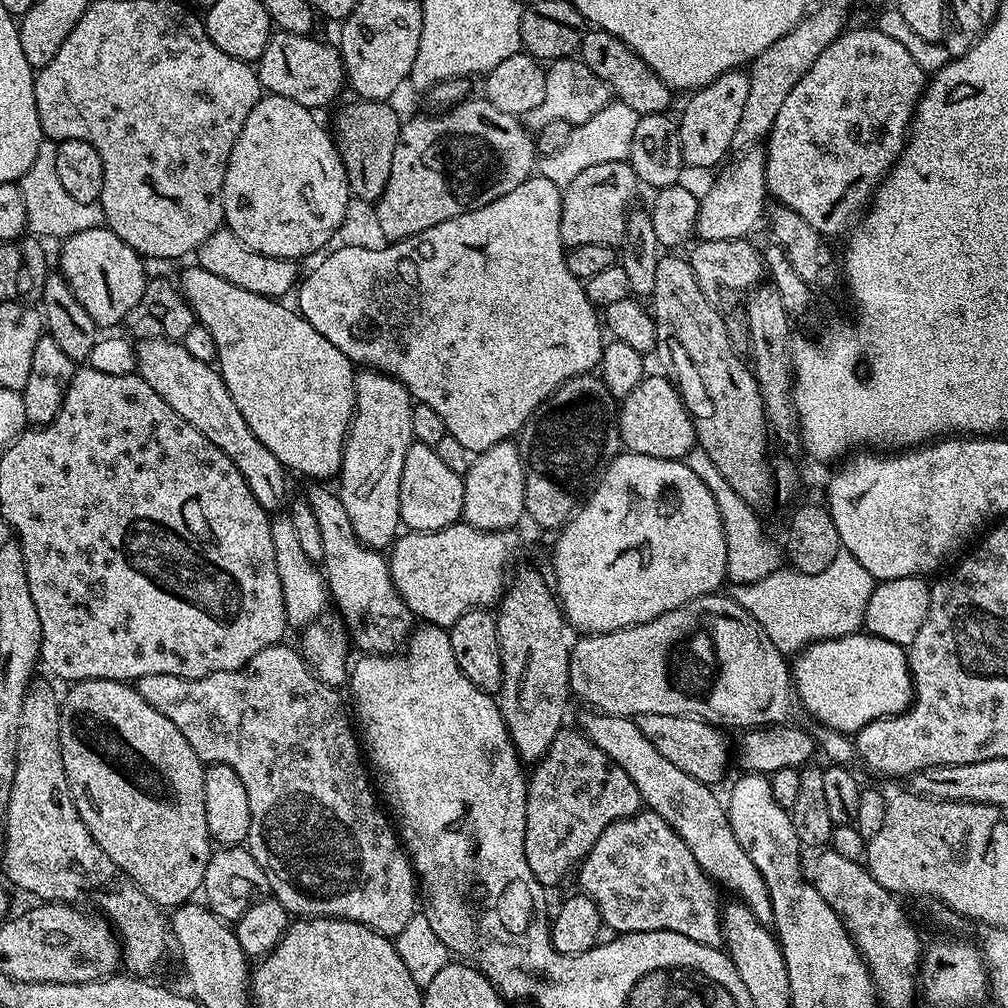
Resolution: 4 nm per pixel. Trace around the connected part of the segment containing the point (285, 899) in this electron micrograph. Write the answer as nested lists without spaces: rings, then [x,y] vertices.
[[[281,642],[254,654],[254,658],[250,658],[248,664],[233,672],[215,672],[197,680],[178,678],[174,674],[146,674],[135,680],[134,686],[138,694],[142,694],[142,698],[146,698],[146,702],[154,706],[154,710],[158,710],[158,714],[166,714],[166,718],[170,718],[170,722],[174,722],[174,726],[182,730],[186,742],[190,742],[194,754],[198,754],[198,758],[203,760],[205,765],[225,764],[234,770],[234,774],[238,774],[238,778],[242,778],[242,786],[246,786],[250,798],[252,815],[246,847],[258,862],[258,866],[262,866],[271,895],[289,914],[296,918],[337,916],[343,920],[364,924],[384,936],[394,938],[405,929],[406,922],[410,922],[410,918],[418,912],[418,881],[416,873],[412,871],[412,862],[408,858],[408,853],[404,851],[404,845],[389,813],[382,807],[374,791],[369,769],[362,759],[362,744],[358,739],[353,717],[349,709],[348,712],[344,709],[344,700],[336,693],[339,691],[333,685],[319,680],[312,673],[303,655],[295,647],[287,648],[286,645],[287,643]]]

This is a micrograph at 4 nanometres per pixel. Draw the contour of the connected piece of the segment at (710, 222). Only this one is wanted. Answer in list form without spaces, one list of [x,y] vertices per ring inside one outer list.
[[[753,146],[741,151],[737,156],[740,157],[733,164],[728,165],[722,172],[715,173],[716,181],[709,186],[708,193],[700,196],[695,231],[700,240],[743,240],[764,212],[764,200],[766,201],[768,191],[764,174],[765,149]]]

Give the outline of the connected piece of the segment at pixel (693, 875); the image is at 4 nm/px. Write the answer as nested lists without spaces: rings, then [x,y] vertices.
[[[641,810],[634,816],[614,822],[610,826],[606,826],[606,830],[602,830],[602,834],[598,838],[598,842],[594,842],[594,846],[589,850],[587,856],[584,857],[579,865],[580,872],[580,888],[579,891],[585,896],[589,896],[591,900],[598,906],[600,911],[600,919],[603,923],[609,924],[618,933],[621,932],[657,932],[658,930],[666,930],[667,932],[677,932],[686,938],[694,938],[694,942],[702,942],[702,946],[710,946],[711,948],[720,948],[724,944],[724,930],[722,927],[722,900],[716,897],[717,885],[708,877],[704,871],[698,866],[698,862],[694,858],[694,854],[690,854],[690,846],[686,846],[686,842],[682,842],[682,838],[667,824],[657,812]]]

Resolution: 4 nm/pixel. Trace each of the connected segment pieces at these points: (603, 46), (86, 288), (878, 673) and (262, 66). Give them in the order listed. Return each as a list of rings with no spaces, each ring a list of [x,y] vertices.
[[[588,30],[584,33],[578,49],[579,59],[584,61],[598,78],[602,78],[608,84],[611,95],[617,101],[625,103],[631,109],[638,112],[640,116],[649,116],[655,112],[667,113],[672,104],[673,89],[669,88],[646,62],[630,46],[626,46],[614,34],[599,30]]]
[[[107,226],[73,232],[65,235],[63,240],[58,270],[90,319],[101,329],[115,329],[112,328],[115,324],[122,323],[135,308],[141,307],[144,287],[150,279],[149,273],[144,273],[145,261]]]
[[[863,631],[809,644],[790,667],[803,711],[809,712],[817,725],[839,732],[858,733],[862,726],[877,720],[876,708],[904,710],[914,700],[908,652],[899,644]]]
[[[273,31],[266,50],[262,50],[255,65],[256,75],[260,77],[260,86],[265,93],[290,98],[290,102],[298,102],[298,106],[321,110],[320,108],[326,107],[340,91],[345,91],[344,59],[340,56],[339,47],[332,45],[331,48],[314,37],[312,34],[303,36]]]

